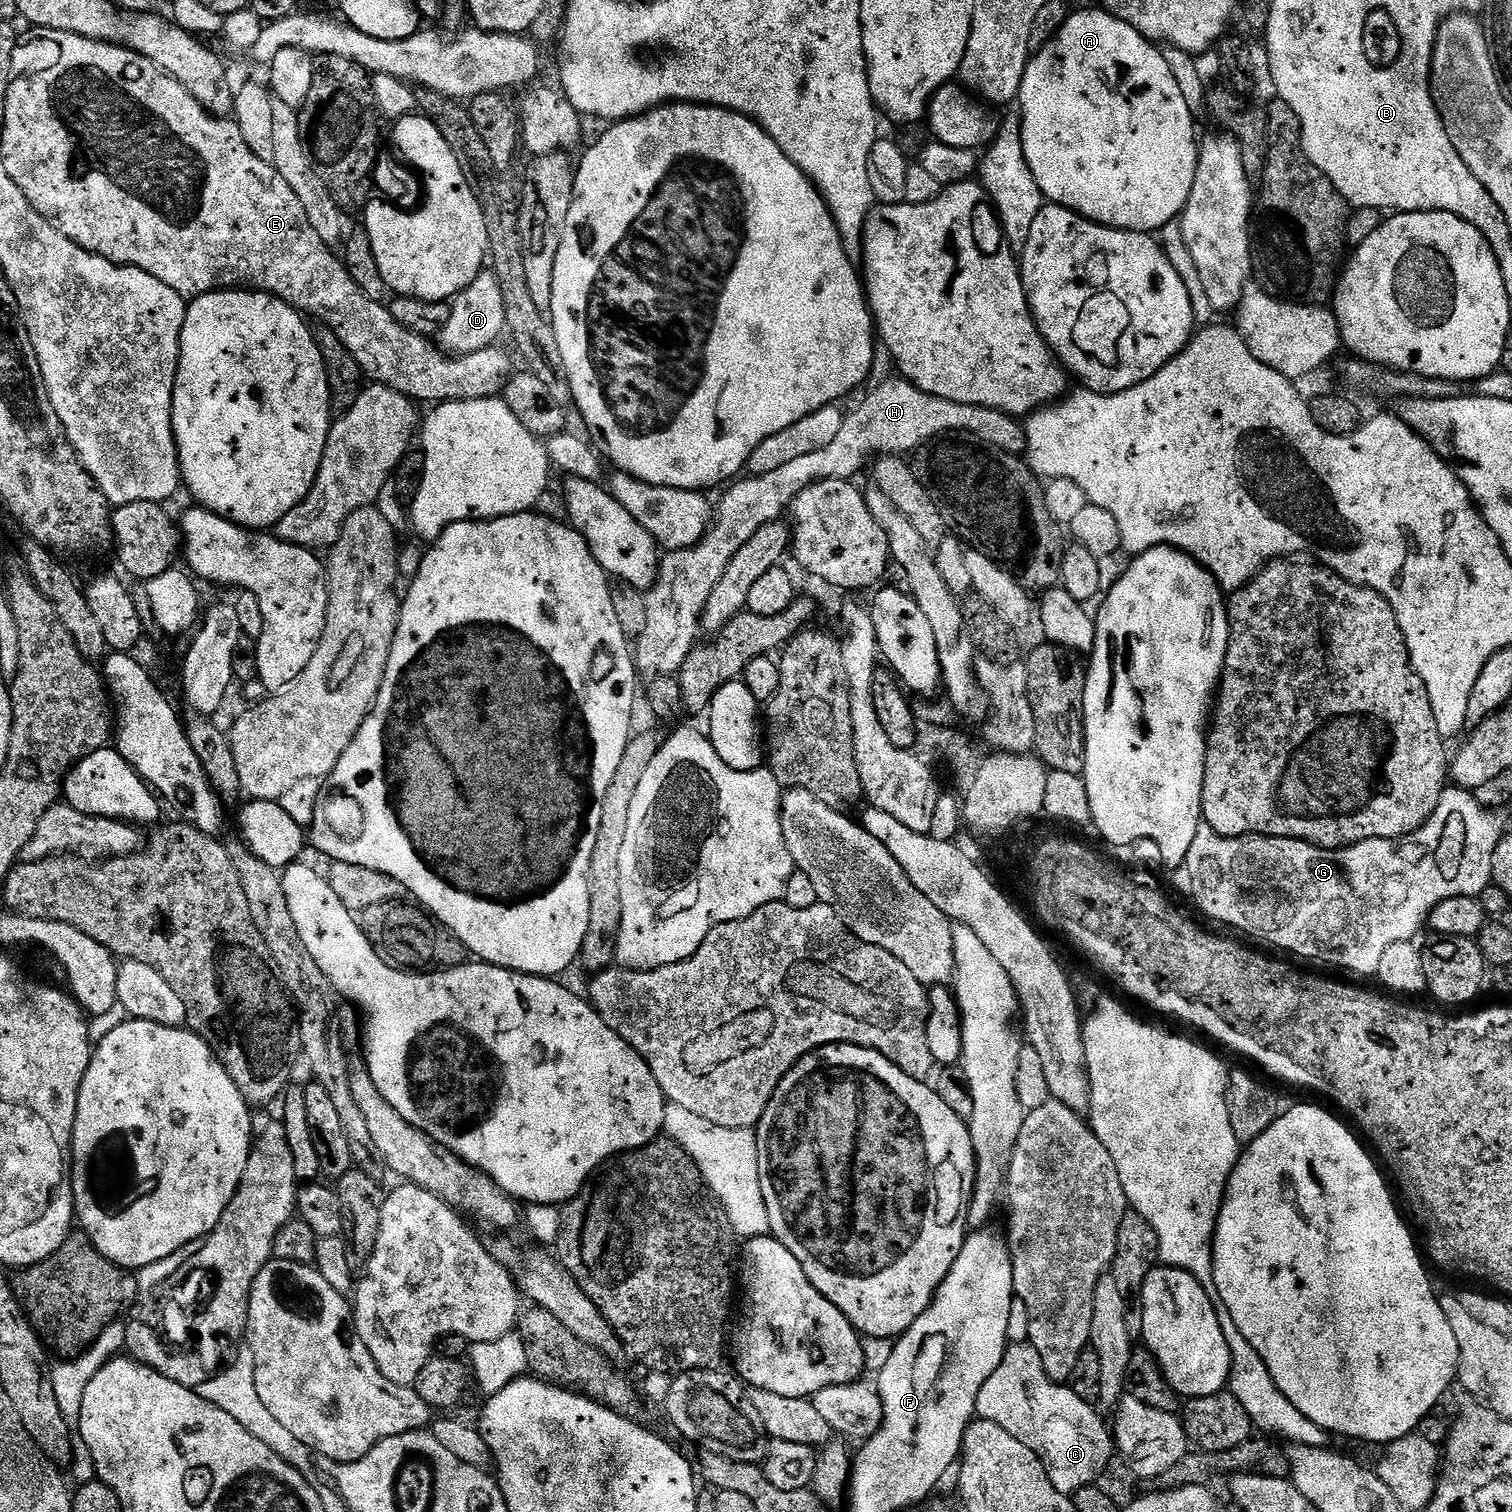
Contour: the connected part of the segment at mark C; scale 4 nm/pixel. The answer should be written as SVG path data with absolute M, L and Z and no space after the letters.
M1030 1342L1008 1345L998 1370L986 1378L976 1403L979 1419L1002 1426L1022 1446L1030 1446L1046 1466L1050 1482L1058 1491L1069 1494L1097 1483L1112 1456L1114 1460L1114 1436L1099 1414L1089 1401L1078 1398L1068 1384L1056 1384L1048 1377L1038 1350Z

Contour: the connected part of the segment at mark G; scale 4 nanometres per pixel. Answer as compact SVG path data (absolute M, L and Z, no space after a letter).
M1455 786L1445 787L1444 792L1438 798L1438 804L1434 811L1430 814L1429 818L1425 823L1417 829L1416 832L1411 832L1409 836L1404 836L1401 840L1363 840L1357 844L1351 844L1349 848L1319 848L1313 844L1307 844L1305 840L1291 840L1290 838L1278 838L1277 836L1219 836L1215 830L1205 823L1201 823L1199 830L1194 834L1194 842L1190 842L1190 850L1186 854L1182 868L1183 871L1188 871L1188 880L1192 883L1192 896L1196 899L1196 904L1209 916L1212 920L1217 920L1220 924L1229 924L1232 928L1237 928L1240 932L1245 932L1248 936L1253 936L1256 940L1261 940L1264 944L1269 944L1272 948L1281 948L1284 952L1293 952L1296 956L1301 956L1304 960L1321 960L1324 964L1337 964L1340 968L1345 968L1348 972L1357 972L1360 976L1369 976L1369 978L1375 977L1376 971L1378 970L1378 958L1386 950L1386 946L1394 946L1394 942L1406 942L1407 940L1415 941L1416 935L1420 932L1420 927L1425 927L1429 913L1434 910L1434 906L1438 902L1443 900L1449 900L1450 898L1458 898L1459 896L1475 896L1479 898L1482 894L1482 890L1486 890L1490 883L1490 873L1492 871L1492 855L1496 849L1496 843L1500 840L1502 835L1502 827L1496 821L1497 813L1495 811L1482 807L1474 798L1471 791Z

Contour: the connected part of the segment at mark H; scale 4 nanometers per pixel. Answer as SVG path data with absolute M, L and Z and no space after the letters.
M889 378L875 385L877 388L857 406L851 413L845 415L842 430L830 441L830 446L823 450L814 450L814 454L805 454L795 462L786 462L786 466L778 466L778 470L770 470L770 474L761 476L746 476L733 481L720 502L717 501L712 525L708 532L694 547L683 548L680 551L667 551L662 557L656 580L651 588L647 589L646 596L646 625L642 634L637 637L634 646L634 659L637 671L648 680L660 676L675 675L689 656L690 650L695 648L700 635L700 618L705 610L706 602L713 593L718 579L725 573L726 566L731 558L767 524L779 521L780 516L791 509L793 501L802 490L814 486L823 480L851 481L864 468L864 459L867 456L900 456L901 454L915 453L925 444L943 438L949 434L967 434L999 452L1020 454L1025 451L1024 424L1015 416L1007 416L1004 412L995 412L986 406L966 406L958 402L946 402L946 398L934 398L922 390L914 387L909 380L903 378Z

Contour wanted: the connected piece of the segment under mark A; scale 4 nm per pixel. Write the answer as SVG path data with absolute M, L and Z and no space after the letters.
M1099 7L1096 8L1090 9L1089 12L1073 11L1060 31L1028 61L1018 97L1020 133L1026 166L1030 166L1030 174L1034 174L1034 182L1038 182L1045 201L1061 204L1062 207L1093 220L1095 224L1104 224L1107 228L1124 228L1128 232L1156 234L1184 211L1190 198L1190 190L1194 186L1198 155L1196 120L1192 117L1195 116L1194 109L1186 102L1186 98L1182 98L1182 90L1178 90L1178 82L1174 82L1174 74L1170 74L1170 66L1163 51L1141 32L1134 30L1134 26L1122 22Z

